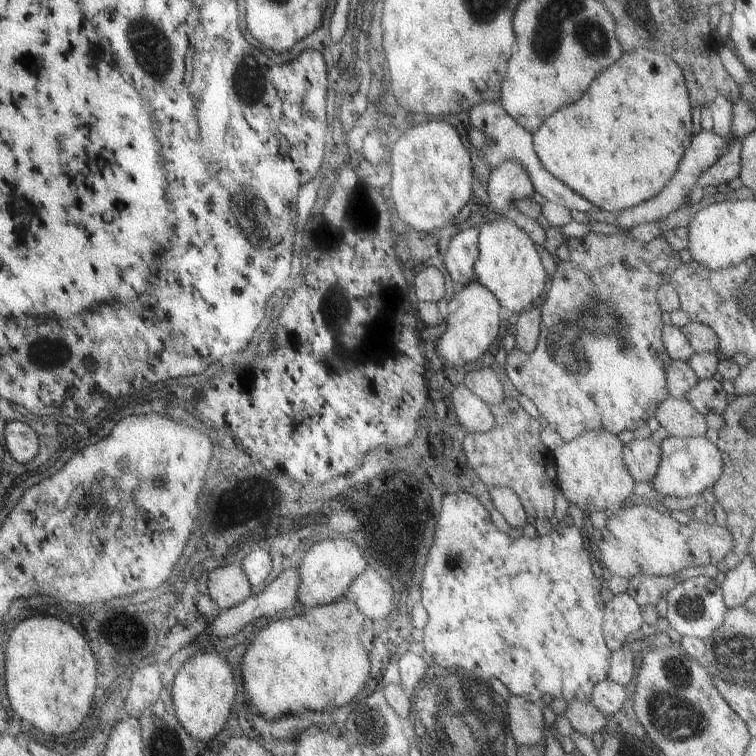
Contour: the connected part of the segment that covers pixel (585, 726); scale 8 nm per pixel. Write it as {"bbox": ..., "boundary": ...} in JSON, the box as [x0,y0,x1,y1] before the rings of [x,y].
{"bbox":[563,699,608,738],"boundary":[[[575,699],[565,702],[563,717],[574,731],[590,738],[593,733],[604,733],[608,722],[607,716],[593,708],[589,702],[578,702]]]}

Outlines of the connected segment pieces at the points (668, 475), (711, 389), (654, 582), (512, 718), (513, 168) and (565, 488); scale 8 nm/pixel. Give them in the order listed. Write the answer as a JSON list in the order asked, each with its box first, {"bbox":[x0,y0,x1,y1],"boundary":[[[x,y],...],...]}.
[{"bbox":[650,437,722,496],"boundary":[[[667,437],[659,446],[660,460],[655,477],[650,481],[655,492],[661,496],[699,496],[720,478],[722,459],[719,450],[705,437]]]},{"bbox":[684,377,730,415],"boundary":[[[712,377],[698,382],[684,395],[687,403],[701,415],[712,412],[720,414],[727,406],[730,397],[726,394],[720,382]]]},{"bbox":[626,575,678,606],"boundary":[[[638,575],[628,580],[626,594],[631,596],[638,606],[652,606],[678,582],[671,577]]]},{"bbox":[505,695,546,748],"boundary":[[[511,695],[505,702],[505,713],[508,722],[507,727],[516,747],[539,747],[543,743],[544,748],[543,729],[546,727],[544,726],[544,720],[540,710],[541,704],[523,701],[521,698],[514,695]]]},{"bbox":[487,162,534,216],"boundary":[[[501,162],[490,170],[487,181],[487,202],[491,216],[503,215],[514,201],[531,197],[534,190],[518,162]]]},{"bbox":[552,429,634,514],"boundary":[[[590,429],[575,436],[571,441],[564,442],[562,446],[555,448],[552,454],[552,462],[555,462],[557,486],[567,502],[579,507],[586,514],[589,511],[615,511],[622,507],[622,502],[632,494],[634,481],[627,473],[622,462],[623,444],[616,435],[599,429]]]}]

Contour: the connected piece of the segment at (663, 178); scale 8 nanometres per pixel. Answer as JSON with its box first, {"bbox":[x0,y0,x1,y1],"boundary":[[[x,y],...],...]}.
{"bbox":[531,48,692,213],"boundary":[[[642,48],[622,51],[611,66],[593,78],[581,98],[547,116],[531,133],[533,152],[553,178],[567,185],[575,194],[598,209],[618,213],[655,196],[673,176],[692,140],[691,108],[682,70],[671,57]]]}

